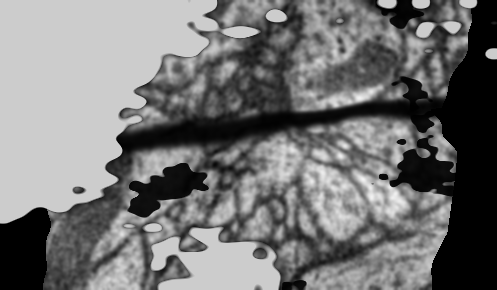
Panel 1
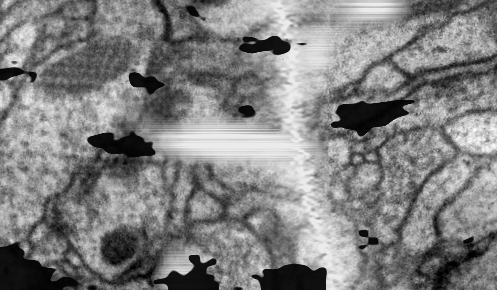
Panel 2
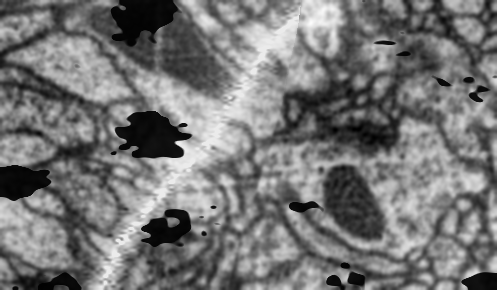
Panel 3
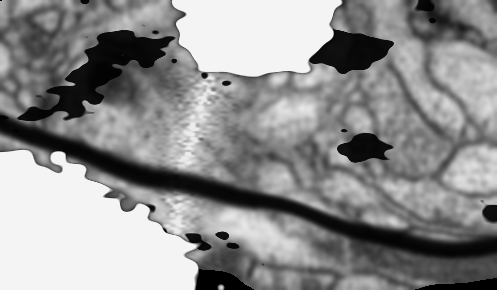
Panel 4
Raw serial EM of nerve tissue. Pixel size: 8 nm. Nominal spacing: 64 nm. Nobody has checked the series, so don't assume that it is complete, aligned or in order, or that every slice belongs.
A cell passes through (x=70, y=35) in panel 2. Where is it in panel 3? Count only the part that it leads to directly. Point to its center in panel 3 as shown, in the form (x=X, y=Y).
(x=394, y=2)

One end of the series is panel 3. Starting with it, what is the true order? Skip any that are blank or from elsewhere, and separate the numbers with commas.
3, 1, 4, 2

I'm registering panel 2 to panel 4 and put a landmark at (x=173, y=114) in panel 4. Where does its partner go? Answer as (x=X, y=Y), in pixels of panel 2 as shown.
(x=181, y=213)

